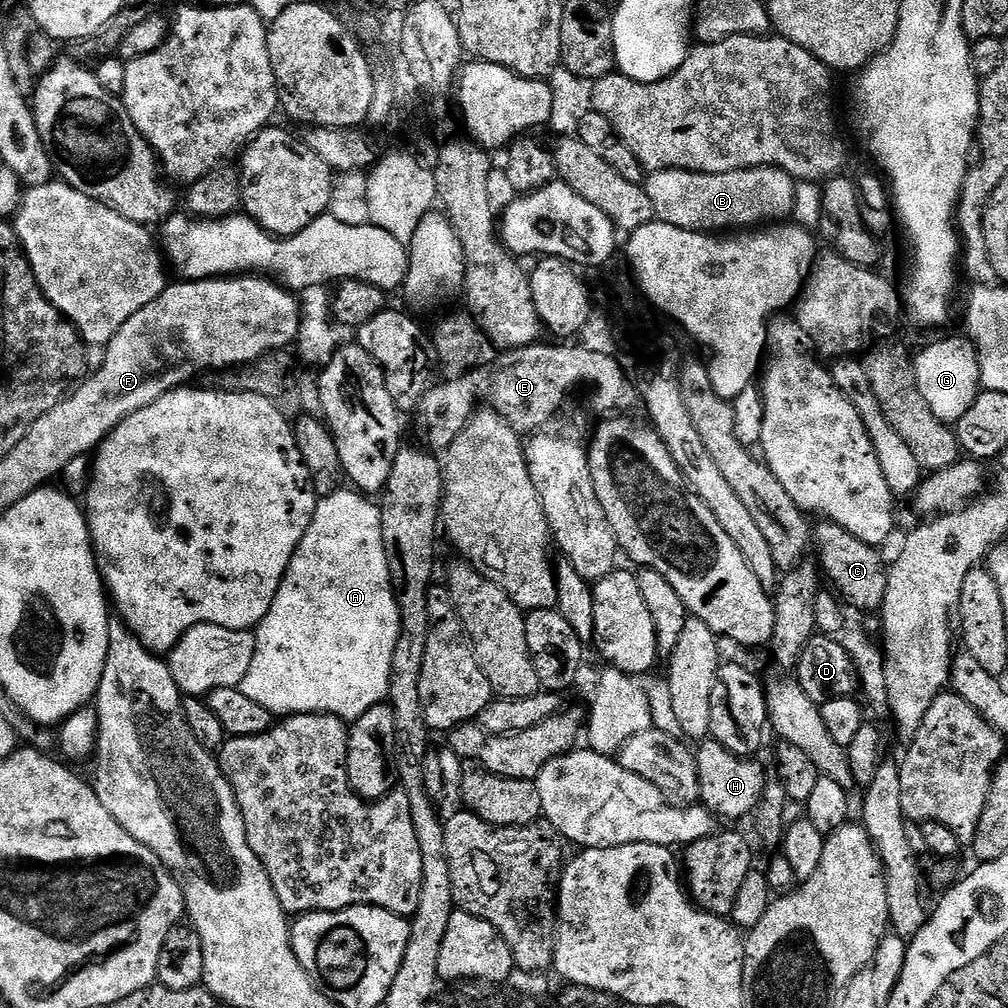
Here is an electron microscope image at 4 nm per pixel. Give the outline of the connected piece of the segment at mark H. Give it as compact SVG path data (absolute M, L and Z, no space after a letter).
M711 738L705 739L695 749L694 755L700 783L699 803L720 818L723 816L751 817L762 798L766 783L764 768L759 764L759 759L736 756L726 746Z

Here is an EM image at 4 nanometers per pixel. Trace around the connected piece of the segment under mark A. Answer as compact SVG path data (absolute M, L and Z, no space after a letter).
M337 490L325 495L317 503L308 529L304 531L302 542L296 547L296 553L292 555L288 569L284 571L284 580L280 584L280 589L276 591L274 602L266 614L266 618L255 629L256 653L250 662L250 670L246 674L246 678L239 684L239 688L244 691L246 698L258 702L258 706L266 706L266 710L270 710L280 718L296 716L300 712L325 712L338 717L339 720L351 722L358 719L362 714L366 714L366 710L370 710L374 705L385 703L388 696L388 679L390 678L392 655L400 633L400 611L396 605L396 593L392 586L392 579L388 577L388 559L386 558L384 539L382 538L380 508L377 505L372 505L368 501L371 499L359 491L344 491Z

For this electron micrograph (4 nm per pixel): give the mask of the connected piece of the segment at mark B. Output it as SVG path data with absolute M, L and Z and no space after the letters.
M667 168L651 173L643 181L642 187L654 206L655 219L659 223L691 232L716 234L721 230L748 230L753 226L764 226L791 217L796 185L797 181L781 168L747 168L726 174Z

